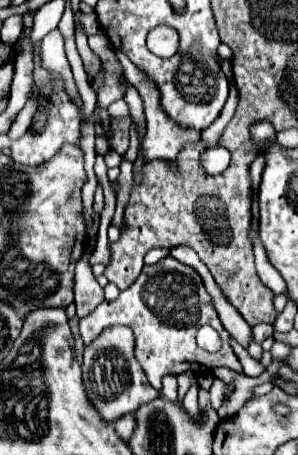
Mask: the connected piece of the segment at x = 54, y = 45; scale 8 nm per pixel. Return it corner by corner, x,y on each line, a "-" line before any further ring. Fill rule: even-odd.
55,29
51,31
47,37
43,37
41,41
41,47
39,47
39,59
41,59
41,65
51,71
51,73
57,73
61,79
63,79
63,85
65,85
65,91
73,97
73,101
77,103
79,107
79,113
81,113
81,119
83,119
83,101
81,101
81,95
79,95
79,89
75,85
75,79
73,79
73,73
71,73
71,65
65,57
65,49
63,49
63,37
61,33

